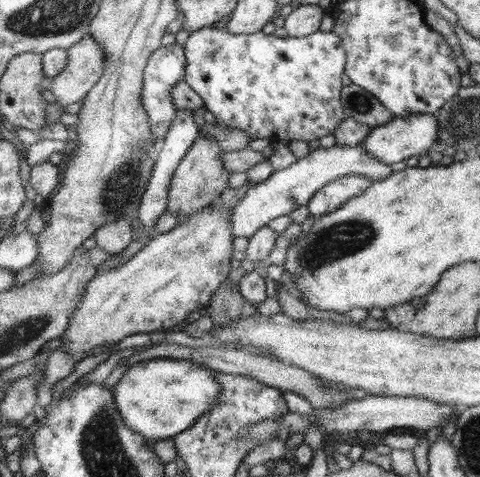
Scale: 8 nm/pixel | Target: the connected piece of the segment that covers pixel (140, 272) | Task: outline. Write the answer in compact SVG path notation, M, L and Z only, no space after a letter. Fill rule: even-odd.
M216 201L212 206L193 213L186 222L180 223L178 228L155 234L128 262L110 271L98 273L90 281L86 298L72 317L72 326L64 333L62 349L72 356L80 352L92 354L96 348L114 346L134 334L168 331L168 322L172 330L174 326L184 322L190 312L207 308L212 295L220 288L220 282L224 282L229 275L233 235L231 218L232 208L226 209Z

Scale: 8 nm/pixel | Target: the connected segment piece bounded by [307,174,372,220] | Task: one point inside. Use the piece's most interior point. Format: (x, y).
(339, 191)

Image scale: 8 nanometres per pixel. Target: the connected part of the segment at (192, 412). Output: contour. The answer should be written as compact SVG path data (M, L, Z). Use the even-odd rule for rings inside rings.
M152 358L133 365L125 372L116 384L115 399L128 427L142 437L158 442L174 439L191 429L195 422L215 405L215 400L219 398L219 392L222 390L223 387L216 382L214 371L202 364L178 358Z

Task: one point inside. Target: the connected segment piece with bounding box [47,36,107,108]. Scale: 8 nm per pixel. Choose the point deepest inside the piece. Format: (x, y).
(87, 60)

